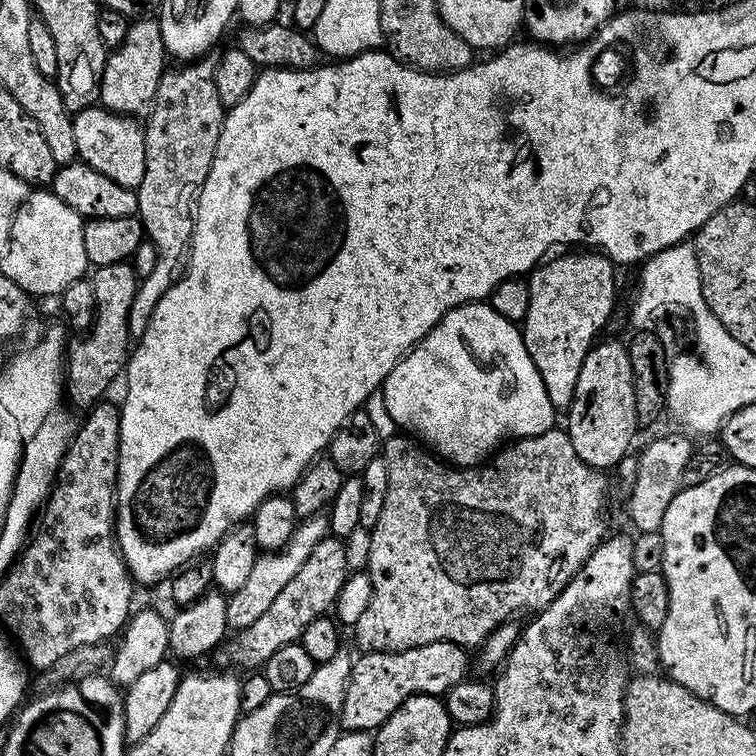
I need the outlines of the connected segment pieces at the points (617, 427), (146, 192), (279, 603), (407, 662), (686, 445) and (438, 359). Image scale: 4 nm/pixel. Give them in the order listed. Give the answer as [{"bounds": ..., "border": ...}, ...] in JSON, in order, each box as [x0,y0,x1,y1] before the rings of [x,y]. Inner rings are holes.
[{"bounds":[566,339,638,470],"border":[[[623,339],[603,340],[593,343],[582,362],[582,370],[578,370],[574,402],[566,410],[566,431],[574,446],[574,454],[578,454],[582,462],[591,468],[609,470],[615,469],[633,451],[632,439],[636,436],[638,421],[634,402],[634,374],[627,343]]]},{"bounds":[128,58,226,338],"border":[[[201,58],[174,67],[178,68],[169,67],[162,82],[158,82],[158,94],[143,125],[146,174],[142,174],[142,182],[135,190],[144,234],[155,246],[158,262],[154,262],[154,270],[136,285],[128,319],[128,335],[132,338],[143,335],[150,314],[154,314],[154,308],[162,302],[162,294],[176,283],[185,263],[192,243],[192,231],[196,229],[196,201],[200,199],[200,188],[206,182],[206,174],[210,174],[218,134],[222,134],[226,115],[214,80],[215,59]]]},{"bounds":[214,534,350,670],"border":[[[331,534],[318,542],[294,578],[279,591],[273,605],[267,607],[249,628],[240,630],[235,637],[237,640],[229,639],[227,643],[217,648],[214,659],[220,664],[233,664],[236,668],[248,668],[244,670],[263,669],[270,654],[282,650],[282,646],[297,643],[302,630],[306,630],[306,626],[310,626],[310,622],[314,622],[314,618],[329,615],[333,611],[345,580],[350,575],[344,544],[343,539]]]},{"bounds":[341,642,469,733],"border":[[[434,642],[401,652],[366,652],[352,665],[342,698],[341,729],[371,733],[382,726],[402,702],[411,696],[439,696],[450,691],[468,675],[469,653],[454,642]]]},{"bounds":[628,432,693,533],"border":[[[672,432],[669,436],[660,436],[650,441],[638,452],[636,476],[630,481],[632,493],[628,496],[628,516],[637,533],[659,532],[662,518],[666,518],[666,506],[670,506],[682,487],[682,470],[686,470],[686,462],[690,462],[693,447],[693,441]]]},{"bounds":[382,302,558,468],"border":[[[488,302],[463,304],[449,310],[434,326],[434,330],[427,332],[400,359],[398,366],[394,366],[394,370],[390,370],[390,374],[384,379],[382,391],[385,396],[386,409],[389,410],[390,417],[396,423],[397,429],[403,430],[415,437],[417,441],[423,442],[437,457],[461,468],[479,466],[485,463],[505,442],[525,436],[537,436],[550,430],[557,423],[558,410],[552,405],[550,398],[546,398],[546,386],[542,386],[542,374],[538,374],[538,366],[534,366],[534,362],[530,362],[530,354],[524,345],[521,329],[513,321],[502,318],[502,314],[495,312],[491,303]]]}]

